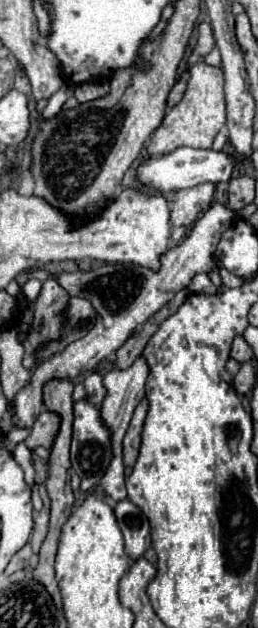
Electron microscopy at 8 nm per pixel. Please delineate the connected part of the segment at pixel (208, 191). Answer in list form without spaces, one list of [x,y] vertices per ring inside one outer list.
[[[201,183],[191,189],[179,189],[173,197],[171,223],[173,225],[191,225],[201,211],[205,211],[213,201],[213,183]]]

